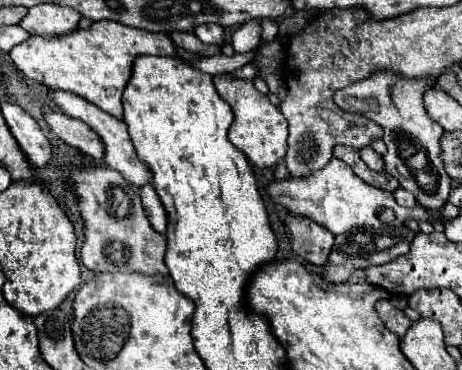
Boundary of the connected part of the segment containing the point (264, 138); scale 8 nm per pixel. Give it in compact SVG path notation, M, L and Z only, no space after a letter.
M219 74L213 78L217 92L233 108L233 124L229 128L229 140L245 152L245 156L259 168L277 166L287 152L287 120L281 110L269 102L267 96L259 94L253 80L241 80L231 74Z

